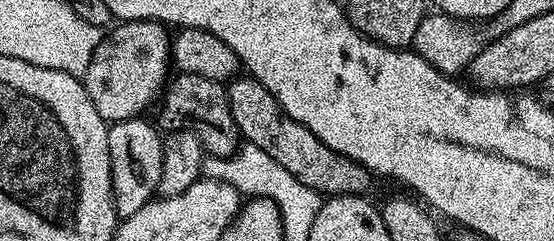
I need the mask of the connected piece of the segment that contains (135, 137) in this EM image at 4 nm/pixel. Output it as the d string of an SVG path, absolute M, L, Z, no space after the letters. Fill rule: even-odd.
M148 118L118 120L109 127L110 162L112 163L112 192L116 195L116 215L123 218L138 214L159 193L162 182L164 136L161 129Z

